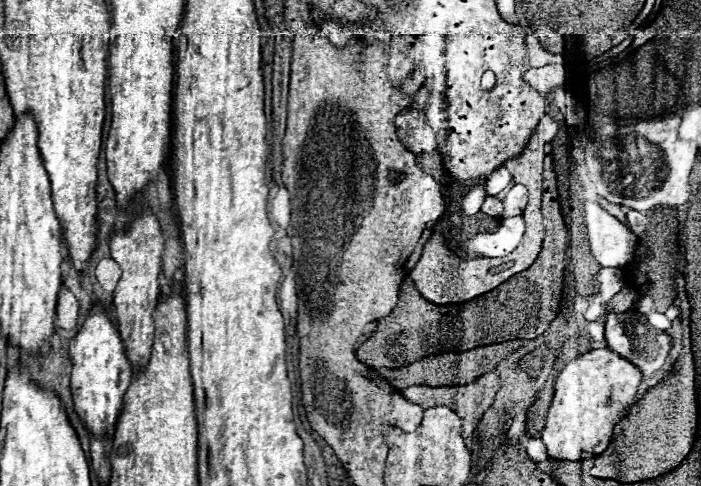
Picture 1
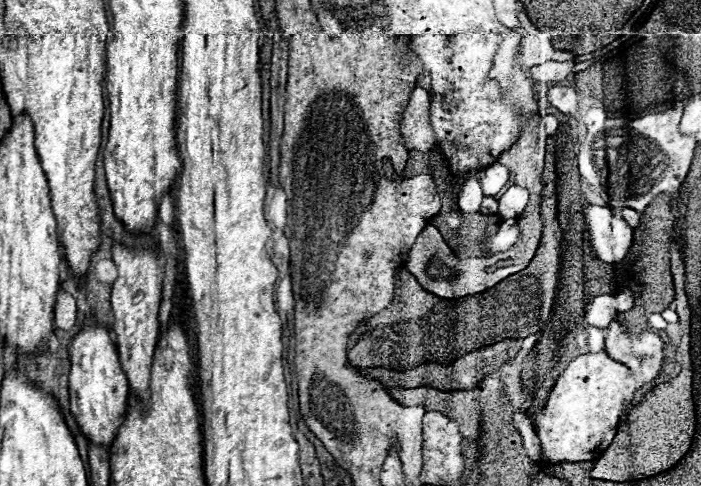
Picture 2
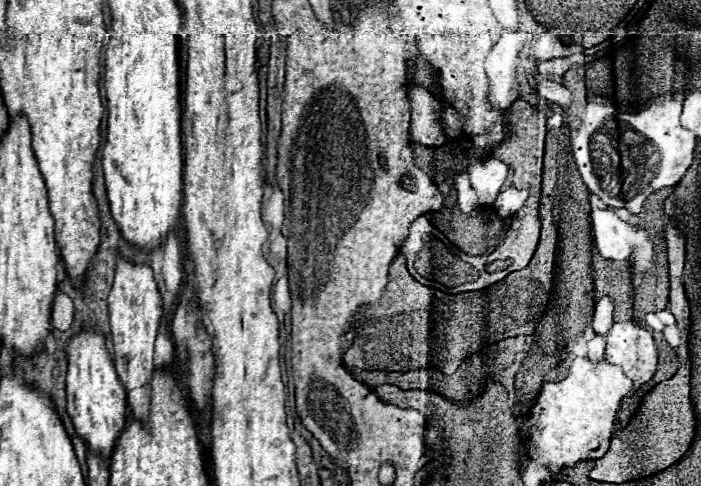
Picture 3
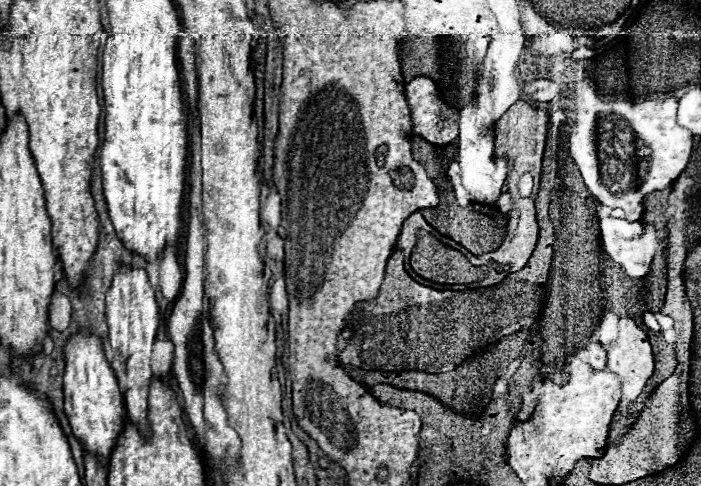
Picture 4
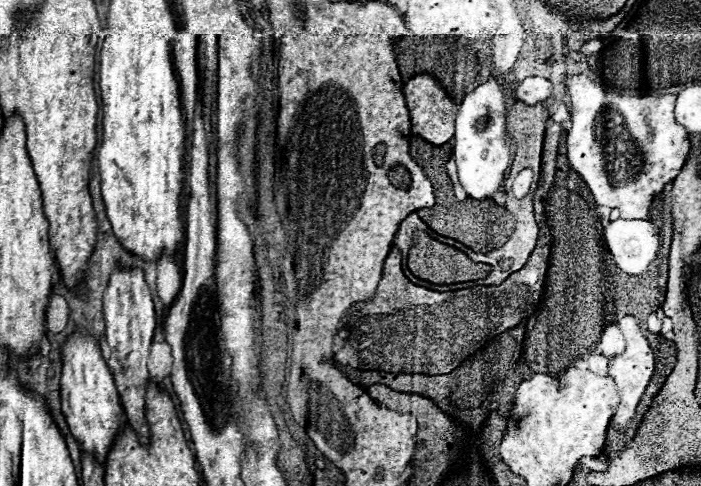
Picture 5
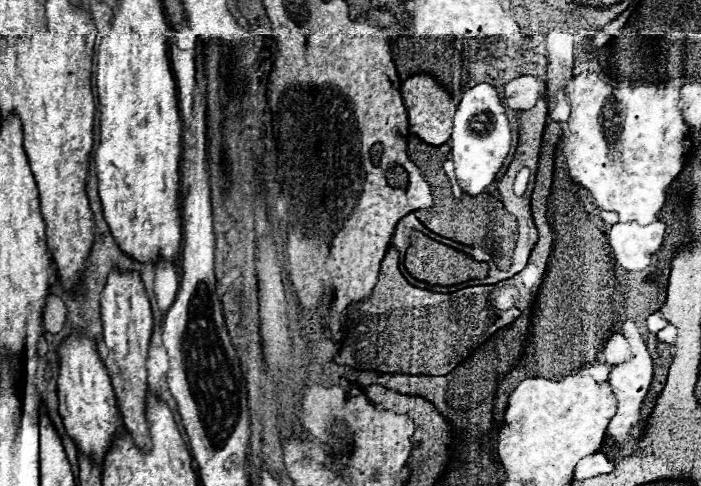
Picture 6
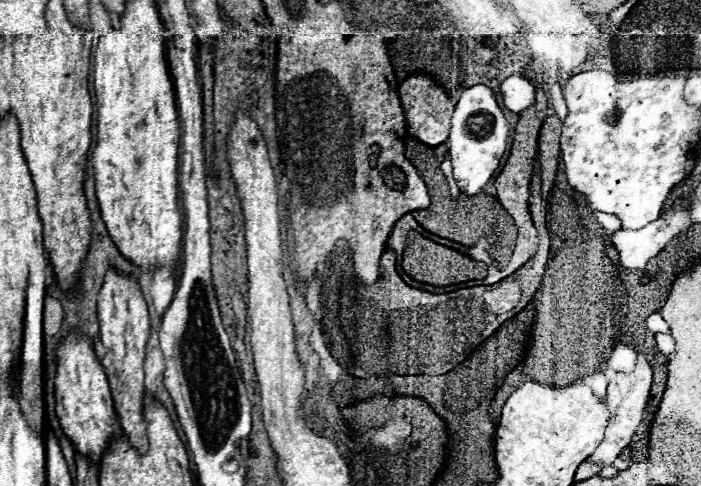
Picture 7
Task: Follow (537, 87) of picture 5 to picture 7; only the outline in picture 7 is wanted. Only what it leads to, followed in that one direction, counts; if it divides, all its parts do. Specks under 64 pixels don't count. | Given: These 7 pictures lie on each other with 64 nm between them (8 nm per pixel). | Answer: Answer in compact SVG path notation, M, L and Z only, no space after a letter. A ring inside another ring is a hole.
M508 76L500 84L500 92L504 96L504 106L512 112L526 110L534 100L534 86L524 76Z

